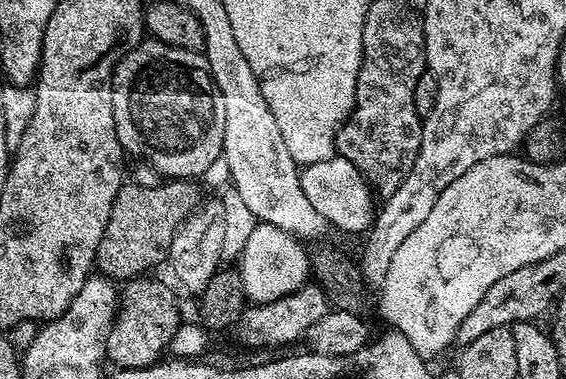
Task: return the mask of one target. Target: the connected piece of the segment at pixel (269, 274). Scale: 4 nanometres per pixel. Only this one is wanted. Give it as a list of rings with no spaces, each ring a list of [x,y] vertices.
[[[260,222],[252,226],[254,228],[245,236],[245,245],[241,248],[241,264],[239,263],[246,297],[254,304],[266,304],[303,287],[311,276],[306,245],[290,232],[279,230],[279,226]]]

